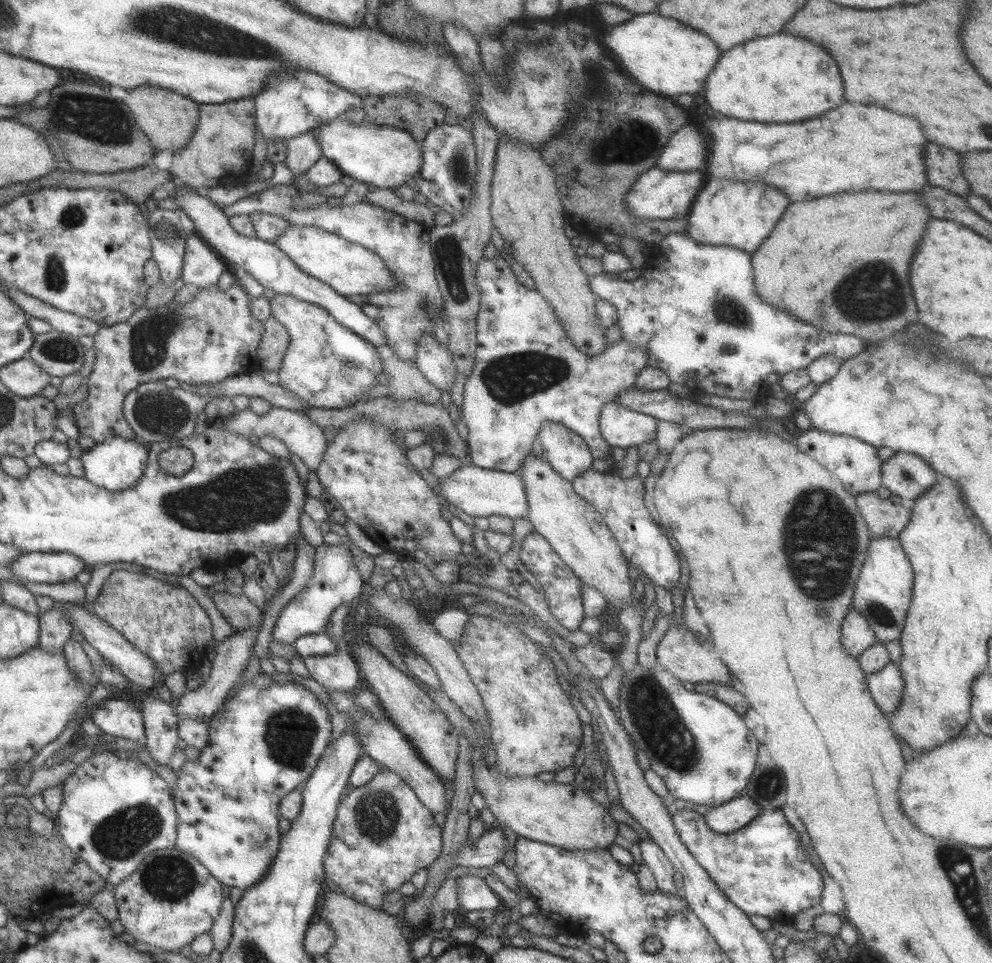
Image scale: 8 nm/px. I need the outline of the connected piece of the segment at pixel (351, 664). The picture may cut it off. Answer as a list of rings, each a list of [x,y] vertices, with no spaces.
[[[337,650],[327,655],[303,657],[314,680],[332,690],[356,691],[361,679],[355,658],[348,650]]]

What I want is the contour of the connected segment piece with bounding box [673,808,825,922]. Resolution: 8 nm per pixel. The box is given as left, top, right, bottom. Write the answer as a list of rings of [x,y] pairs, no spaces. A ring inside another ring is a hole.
[[[694,808],[686,809],[683,815],[673,816],[673,823],[680,840],[688,847],[698,865],[708,872],[722,893],[748,917],[758,915],[777,922],[782,915],[796,917],[802,910],[820,905],[825,888],[821,871],[814,866],[800,841],[800,834],[788,823],[782,808],[760,812],[750,824],[730,834],[716,834],[710,830],[705,816],[694,811]]]

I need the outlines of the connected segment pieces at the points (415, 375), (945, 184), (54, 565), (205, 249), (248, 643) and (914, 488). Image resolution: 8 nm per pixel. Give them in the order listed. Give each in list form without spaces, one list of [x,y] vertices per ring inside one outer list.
[[[378,345],[383,372],[388,374],[390,397],[425,404],[440,403],[441,391],[422,374],[414,360],[402,360],[388,345]]]
[[[926,142],[926,158],[928,182],[962,197],[972,192],[969,182],[964,179],[962,160],[958,152],[940,148],[934,142]]]
[[[69,552],[22,553],[7,567],[18,582],[56,584],[76,578],[91,567]]]
[[[190,232],[185,248],[184,266],[181,274],[185,284],[208,288],[217,284],[220,275],[227,270],[222,258],[197,233]]]
[[[250,627],[246,630],[240,630],[237,633],[231,634],[228,638],[219,641],[216,656],[210,661],[211,670],[206,683],[192,691],[186,690],[182,697],[180,697],[180,702],[175,708],[180,719],[191,718],[209,723],[213,715],[223,708],[223,704],[231,688],[239,682],[239,678],[241,678],[242,673],[248,667],[258,632],[258,629]]]
[[[897,452],[882,464],[882,484],[900,498],[916,500],[936,481],[938,473],[916,454]]]

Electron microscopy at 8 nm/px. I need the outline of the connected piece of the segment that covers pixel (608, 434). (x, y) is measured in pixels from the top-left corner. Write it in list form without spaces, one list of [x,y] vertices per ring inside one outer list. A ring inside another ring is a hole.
[[[618,403],[606,404],[600,418],[600,435],[610,446],[628,449],[657,438],[654,417]]]

